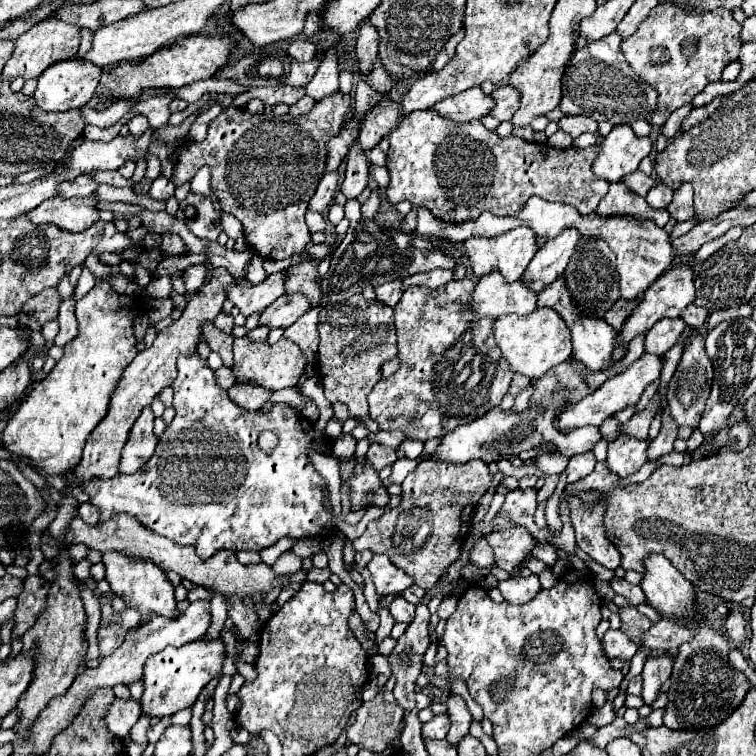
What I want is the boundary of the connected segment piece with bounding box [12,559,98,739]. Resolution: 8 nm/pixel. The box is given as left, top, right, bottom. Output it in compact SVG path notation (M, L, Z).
M62 559L56 565L56 573L58 577L52 581L50 587L50 595L48 595L48 609L40 615L40 619L36 621L36 625L22 637L22 651L34 651L34 671L32 671L32 681L28 685L28 689L22 693L22 697L18 699L14 711L18 713L18 723L14 725L14 733L18 737L26 737L34 725L34 721L40 717L40 713L48 707L48 703L54 697L64 695L64 691L68 691L68 687L72 685L74 677L76 677L76 669L80 665L88 665L88 667L96 667L98 659L94 661L86 661L84 653L86 653L86 643L84 643L84 629L86 629L86 613L84 613L84 605L80 599L80 591L78 585L74 583L74 575L72 575L72 561L70 559Z

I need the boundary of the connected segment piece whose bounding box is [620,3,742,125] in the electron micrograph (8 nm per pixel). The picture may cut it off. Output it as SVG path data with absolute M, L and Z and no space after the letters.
M664 3L654 7L646 21L640 23L638 31L620 43L636 75L660 95L660 111L652 115L652 125L664 125L674 109L690 103L708 83L720 79L722 69L738 59L738 49L742 45L736 41L738 31L740 23L734 21L728 9L688 13L676 5Z

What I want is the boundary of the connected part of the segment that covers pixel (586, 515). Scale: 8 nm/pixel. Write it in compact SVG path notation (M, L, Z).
M572 499L570 509L572 509L572 525L576 531L576 545L596 563L608 569L616 569L620 565L620 553L608 541L606 531L602 527L604 505L586 509L578 499Z

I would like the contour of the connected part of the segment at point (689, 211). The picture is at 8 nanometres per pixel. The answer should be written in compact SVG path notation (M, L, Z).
M682 183L676 191L674 191L674 199L672 203L666 207L668 213L676 219L676 221L686 221L694 217L694 205L692 205L692 185L690 183Z

